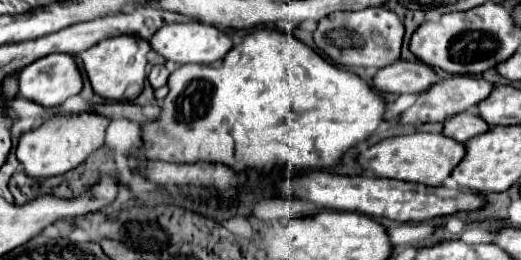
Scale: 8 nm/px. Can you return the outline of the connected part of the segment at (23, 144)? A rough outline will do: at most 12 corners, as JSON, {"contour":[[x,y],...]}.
{"contour":[[99,114],[53,118],[21,136],[29,178],[79,166],[105,142]]}

